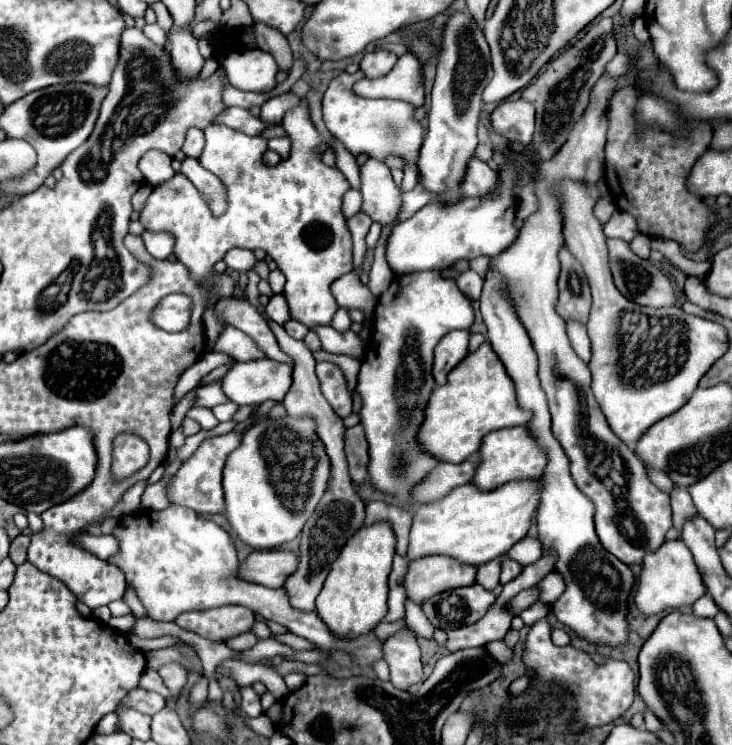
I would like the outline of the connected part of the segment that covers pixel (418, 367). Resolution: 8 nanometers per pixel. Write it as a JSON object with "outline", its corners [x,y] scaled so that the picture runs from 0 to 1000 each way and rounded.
{"outline":[[[582,364],[582,366],[557,366],[557,369],[538,369],[536,380],[527,393],[516,399],[511,415],[511,450],[500,463],[500,474],[495,482],[495,493],[489,501],[486,525],[495,530],[495,570],[505,597],[505,646],[514,656],[533,662],[546,672],[546,678],[566,681],[557,672],[557,659],[568,651],[585,632],[590,632],[598,619],[582,608],[577,608],[568,597],[568,581],[577,568],[577,552],[582,538],[593,522],[590,506],[590,485],[593,485],[593,466],[596,460],[620,442],[639,442],[648,431],[648,417],[642,401],[626,388],[620,372],[607,372],[604,364]]]}

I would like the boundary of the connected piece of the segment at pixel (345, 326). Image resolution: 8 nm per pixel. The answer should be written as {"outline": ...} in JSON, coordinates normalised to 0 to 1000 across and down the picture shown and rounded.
{"outline":[[[462,415],[462,420],[456,423],[456,431],[454,431],[454,439],[459,444],[475,444],[478,442],[478,426],[475,426],[475,415]]]}

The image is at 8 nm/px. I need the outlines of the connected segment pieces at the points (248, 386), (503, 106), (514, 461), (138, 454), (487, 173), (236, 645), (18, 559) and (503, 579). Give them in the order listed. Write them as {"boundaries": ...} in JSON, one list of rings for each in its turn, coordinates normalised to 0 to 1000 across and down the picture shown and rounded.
{"boundaries":[[[[344,482],[336,487],[322,487],[306,506],[303,522],[314,538],[322,544],[358,544],[361,538],[385,538],[399,511],[399,490],[380,487],[374,482]]],[[[689,136],[669,154],[672,173],[694,189],[721,195],[730,179],[730,144],[721,136]]],[[[716,570],[667,581],[658,589],[653,613],[656,613],[656,621],[645,640],[645,651],[650,651],[653,656],[661,656],[661,659],[672,659],[697,646],[732,646],[740,638],[743,624],[746,624],[743,608],[732,597],[732,592],[721,584]]],[[[164,581],[156,587],[156,646],[167,646],[194,630],[202,621],[202,597],[180,581]]],[[[645,211],[642,221],[637,221],[637,238],[631,240],[631,262],[634,264],[664,264],[680,251],[680,232],[672,230],[658,213]]],[[[339,847],[339,850],[331,850],[331,852],[320,855],[320,858],[314,858],[311,868],[322,871],[322,874],[336,874],[336,871],[344,871],[350,863],[352,863],[352,855],[344,847]]],[[[25,718],[22,723],[16,723],[14,729],[14,750],[19,758],[27,758],[30,753],[36,753],[36,737],[38,737],[41,721],[38,718]]],[[[689,748],[689,750],[686,750],[683,783],[689,785],[689,783],[699,780],[702,774],[708,774],[708,772],[710,772],[710,766],[713,766],[713,758],[710,758],[710,756],[705,756],[705,753],[702,753],[702,750],[697,750],[697,748]]]]}

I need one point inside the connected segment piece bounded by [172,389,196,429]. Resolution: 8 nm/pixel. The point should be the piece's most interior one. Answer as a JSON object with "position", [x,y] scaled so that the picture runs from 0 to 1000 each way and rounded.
{"position":[243,553]}

